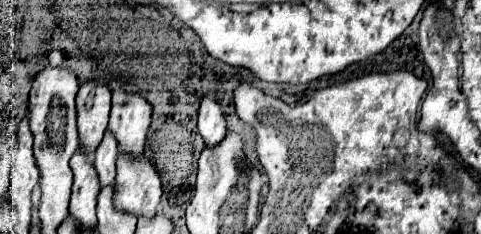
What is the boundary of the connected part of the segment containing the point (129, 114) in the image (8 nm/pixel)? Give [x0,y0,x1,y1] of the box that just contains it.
[108,90,152,156]

